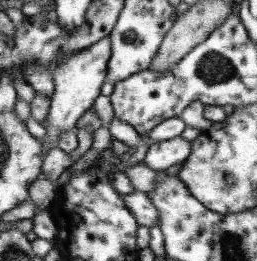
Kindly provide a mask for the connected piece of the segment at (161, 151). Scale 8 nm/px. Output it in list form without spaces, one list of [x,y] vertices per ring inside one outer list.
[[[178,136],[171,140],[157,141],[153,146],[149,146],[143,161],[158,172],[165,171],[175,164],[183,164],[191,151],[192,142]]]

